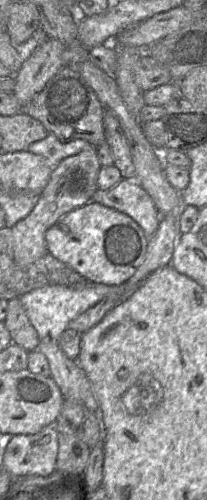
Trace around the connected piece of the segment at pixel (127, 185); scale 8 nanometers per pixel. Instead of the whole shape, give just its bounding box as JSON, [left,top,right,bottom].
[92,179,162,238]

